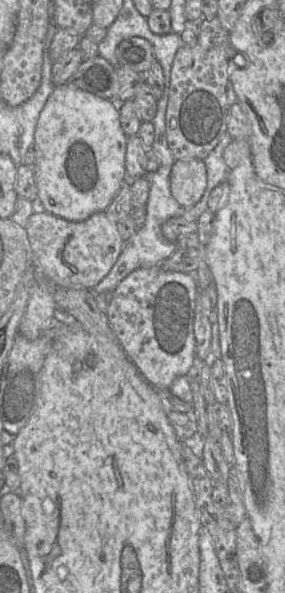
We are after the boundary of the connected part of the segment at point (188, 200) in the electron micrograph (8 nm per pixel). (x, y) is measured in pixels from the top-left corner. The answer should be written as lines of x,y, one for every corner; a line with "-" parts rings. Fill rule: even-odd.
184,158
175,160
170,173
173,198
190,208
202,198
207,186
207,172
203,160

